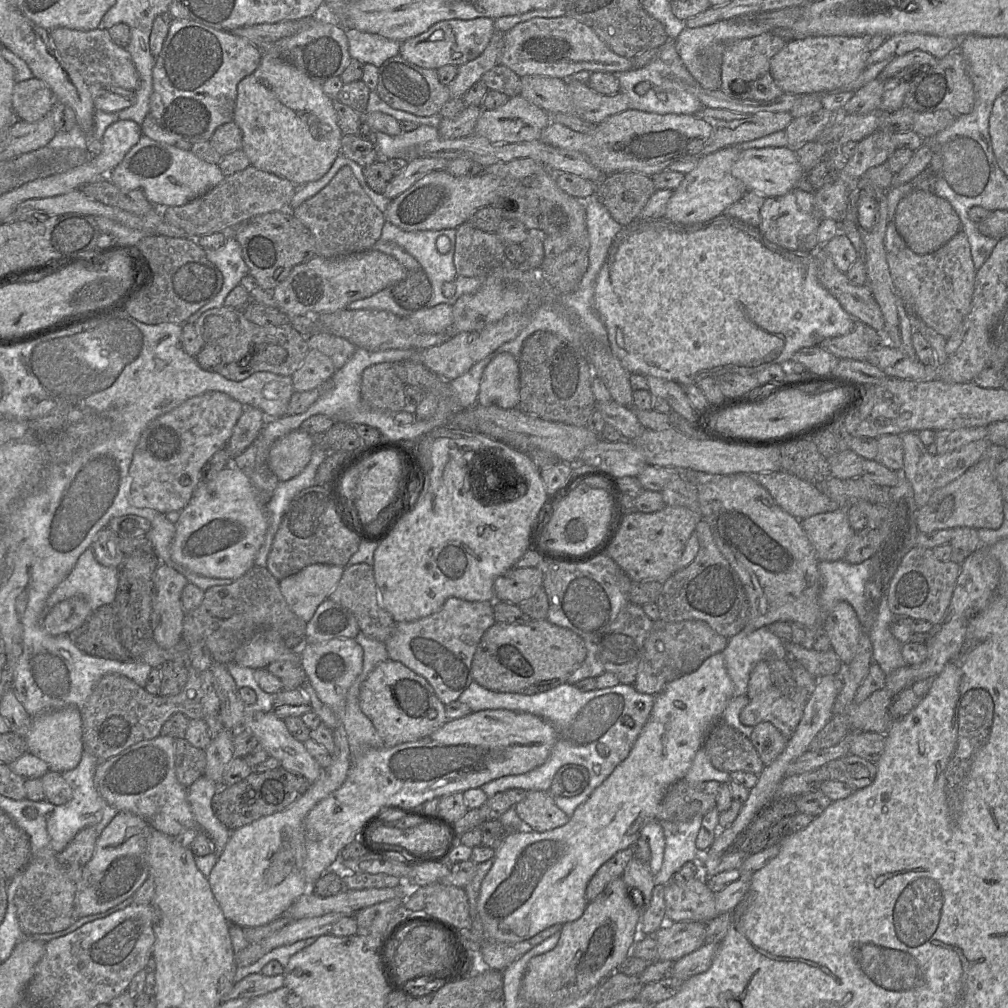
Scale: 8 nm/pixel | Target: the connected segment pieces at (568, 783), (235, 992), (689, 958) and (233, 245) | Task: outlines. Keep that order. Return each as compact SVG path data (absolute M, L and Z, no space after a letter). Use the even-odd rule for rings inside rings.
M566 764L555 774L549 792L552 796L577 796L585 789L588 781L588 770L584 766Z
M261 973L250 974L235 983L233 989L224 997L224 1001L237 998L254 999L283 987L284 980L284 974L275 976L264 976Z
M704 943L695 951L675 961L670 976L686 981L691 976L705 972L711 965L719 944Z
M228 234L225 243L221 247L204 250L207 259L222 273L223 285L220 292L211 301L190 316L187 323L195 324L207 310L224 306L227 295L249 273L249 269L242 257L241 247L232 234Z

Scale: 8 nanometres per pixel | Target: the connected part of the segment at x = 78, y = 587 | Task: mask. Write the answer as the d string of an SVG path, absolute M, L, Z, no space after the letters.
M90 547L81 554L69 575L49 595L43 614L58 602L74 596L83 597L93 611L111 604L116 596L118 572L116 567L100 564Z

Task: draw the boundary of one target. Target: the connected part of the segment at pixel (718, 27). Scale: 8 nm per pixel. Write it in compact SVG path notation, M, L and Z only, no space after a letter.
M739 17L694 28L685 28L674 40L680 58L695 81L703 88L715 90L721 86L721 62L723 52L730 43L752 38L765 32L748 17Z

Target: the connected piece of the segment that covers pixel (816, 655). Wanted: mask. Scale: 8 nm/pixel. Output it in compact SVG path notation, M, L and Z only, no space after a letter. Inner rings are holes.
M787 642L785 648L788 657L797 660L816 680L829 675L838 675L842 668L842 662L832 649L816 651L806 649L801 644Z

